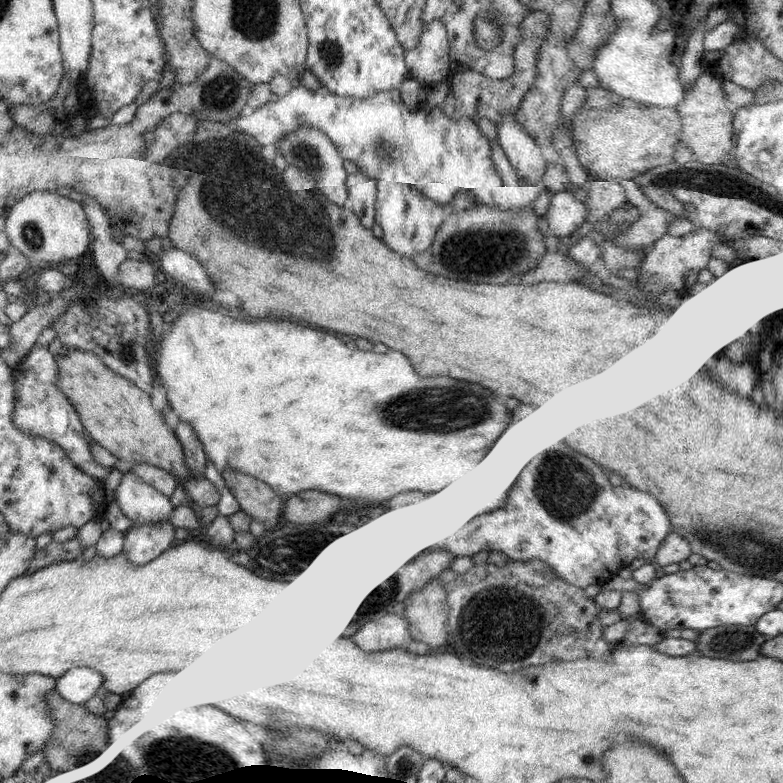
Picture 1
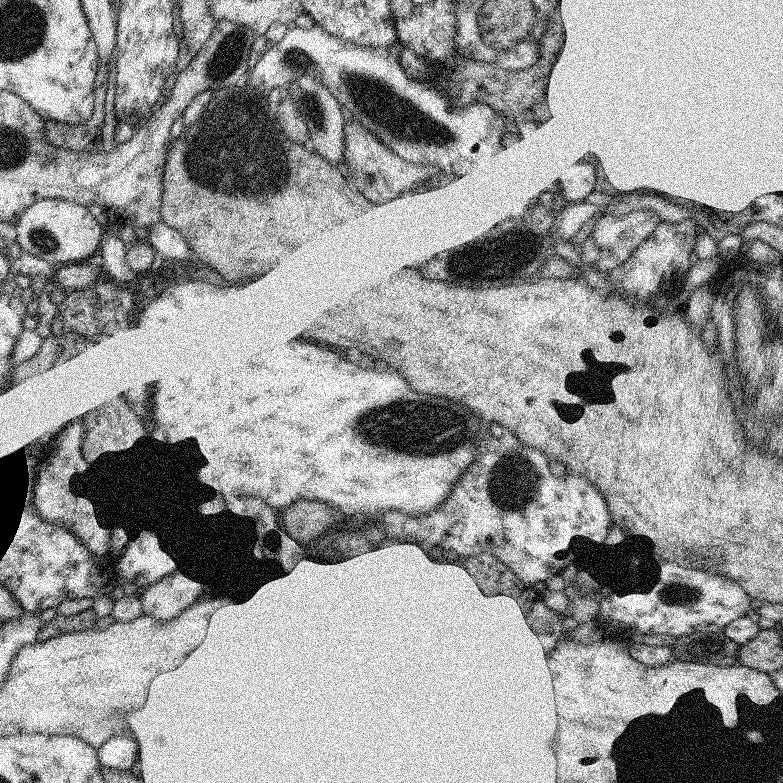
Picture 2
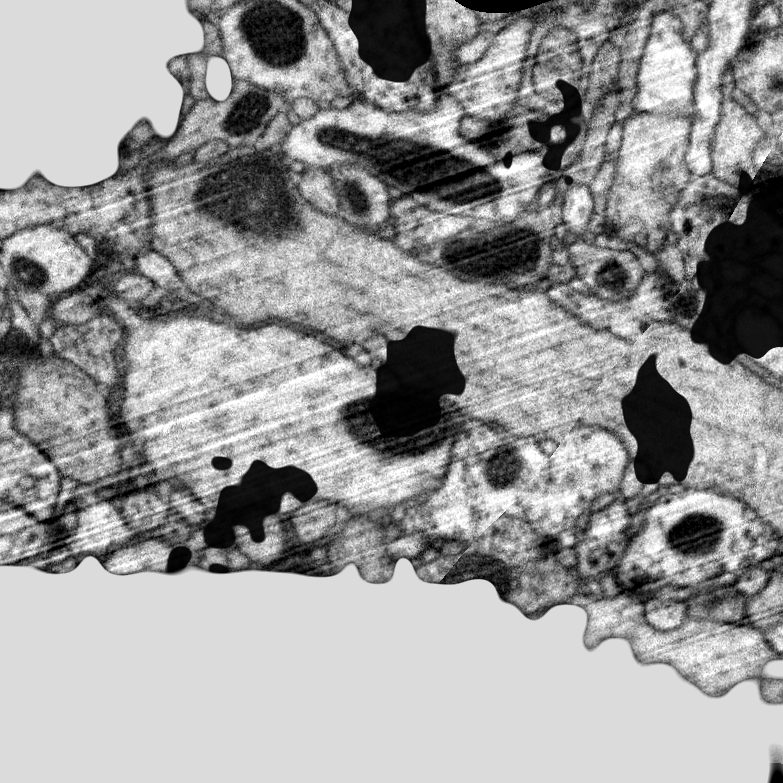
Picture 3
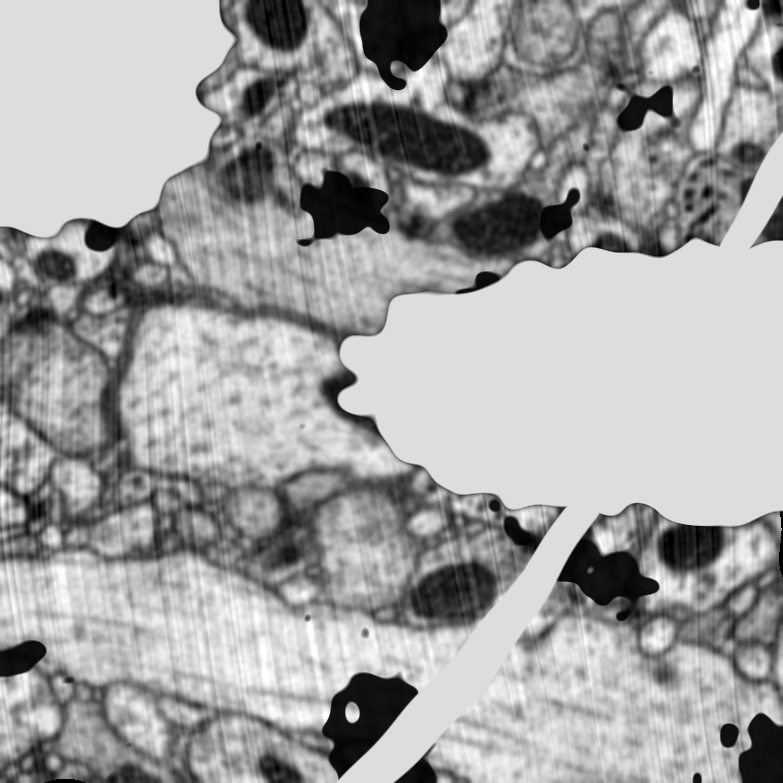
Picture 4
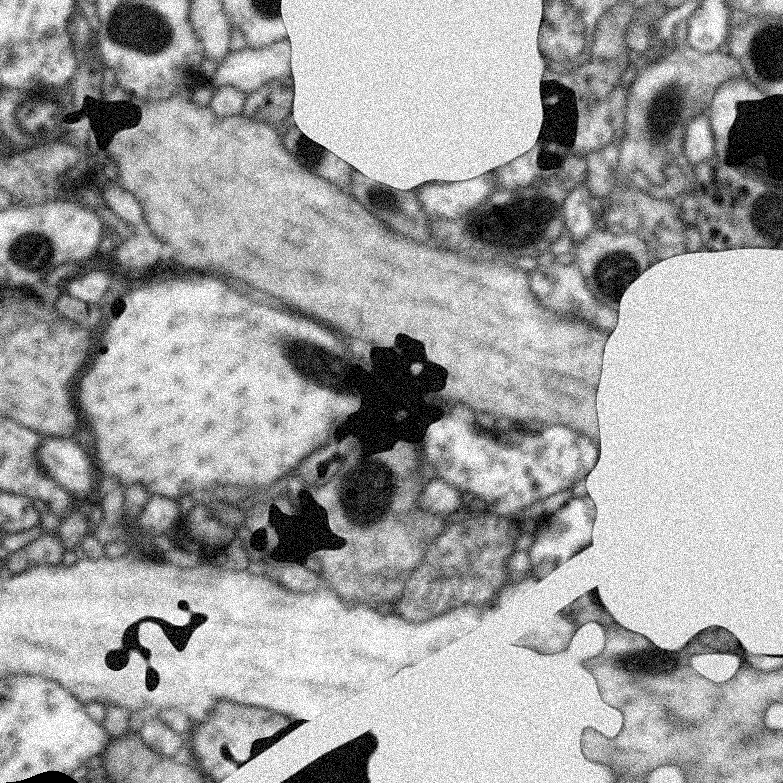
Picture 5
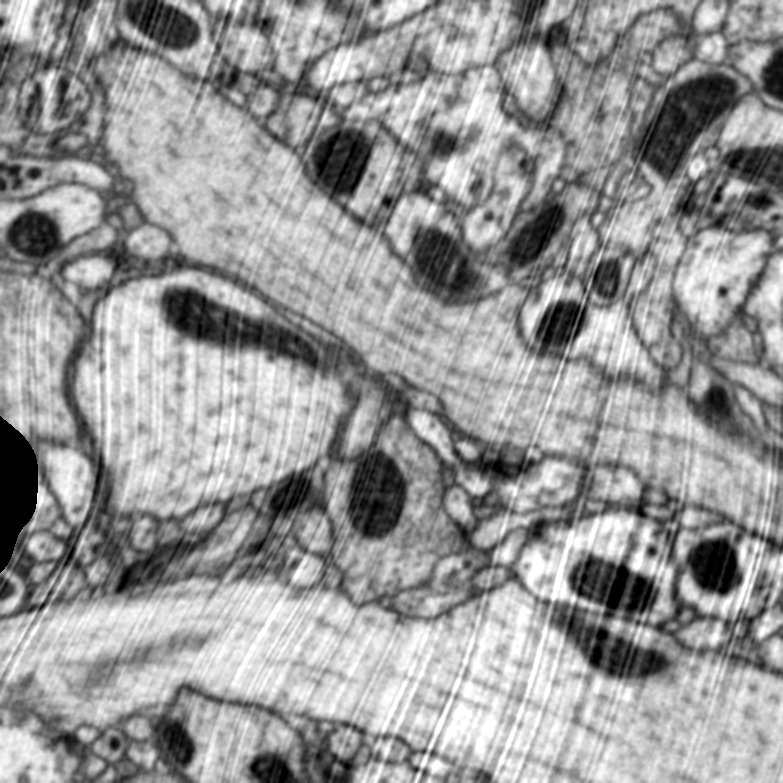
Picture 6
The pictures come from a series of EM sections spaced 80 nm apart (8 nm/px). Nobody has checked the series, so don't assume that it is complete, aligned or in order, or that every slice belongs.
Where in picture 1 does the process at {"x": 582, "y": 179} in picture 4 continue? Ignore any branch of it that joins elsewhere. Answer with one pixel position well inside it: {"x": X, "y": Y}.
{"x": 521, "y": 149}

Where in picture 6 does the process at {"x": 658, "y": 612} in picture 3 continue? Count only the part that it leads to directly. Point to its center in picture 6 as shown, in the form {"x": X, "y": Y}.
{"x": 705, "y": 633}

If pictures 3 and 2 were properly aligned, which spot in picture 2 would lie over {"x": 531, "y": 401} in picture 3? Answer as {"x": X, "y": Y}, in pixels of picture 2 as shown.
{"x": 539, "y": 411}

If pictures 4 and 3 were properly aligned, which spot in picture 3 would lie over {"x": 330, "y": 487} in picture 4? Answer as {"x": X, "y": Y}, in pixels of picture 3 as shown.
{"x": 333, "y": 510}

